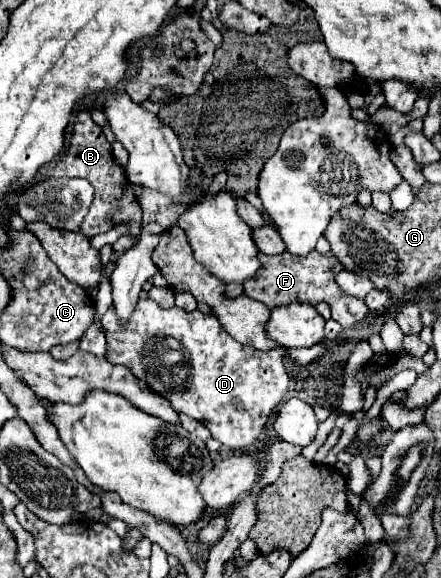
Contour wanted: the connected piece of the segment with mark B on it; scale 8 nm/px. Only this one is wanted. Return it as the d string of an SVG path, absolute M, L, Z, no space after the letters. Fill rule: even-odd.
M89 112L77 114L73 134L71 134L71 140L69 140L69 148L57 158L55 168L51 168L47 176L57 176L57 174L73 174L75 178L85 178L95 188L91 212L85 216L85 222L81 224L81 232L85 232L87 236L97 236L97 234L107 232L107 222L109 222L109 226L113 222L113 224L128 223L131 226L128 235L134 237L140 235L141 206L133 196L131 182L125 178L125 170L111 156L111 144L107 142L101 126L97 126L91 120Z

